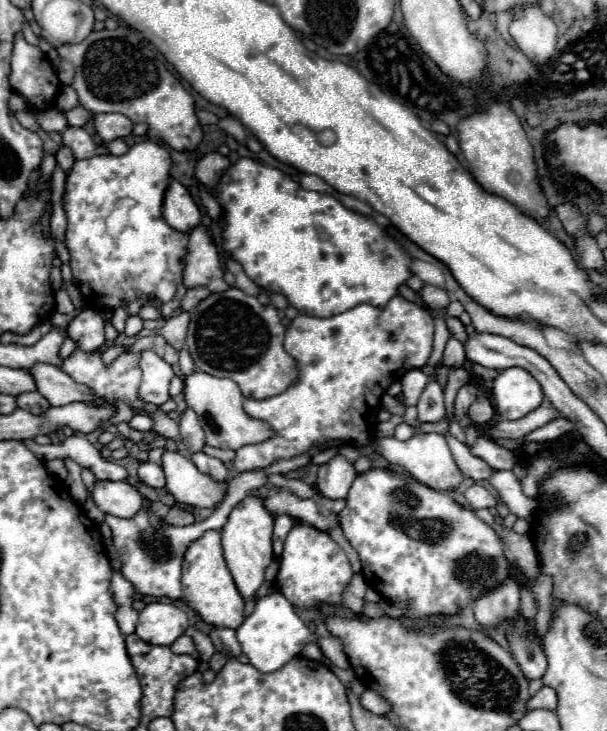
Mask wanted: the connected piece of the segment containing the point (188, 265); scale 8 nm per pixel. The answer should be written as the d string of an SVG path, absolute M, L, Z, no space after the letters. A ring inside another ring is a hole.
M197 226L191 230L187 252L183 270L183 284L187 288L207 286L211 292L225 292L229 288L223 280L221 254L207 226Z

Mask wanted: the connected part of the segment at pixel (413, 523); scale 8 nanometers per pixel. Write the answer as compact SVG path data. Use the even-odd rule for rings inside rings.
M371 468L355 478L347 494L347 506L339 514L339 524L361 558L365 582L387 602L405 606L405 616L413 620L437 614L453 616L473 604L481 592L489 592L489 588L503 584L511 574L505 546L487 522L473 510L457 504L451 496L433 490L411 476L395 474L389 468Z

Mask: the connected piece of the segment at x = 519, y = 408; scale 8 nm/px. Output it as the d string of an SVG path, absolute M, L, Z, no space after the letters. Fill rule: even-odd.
M523 368L501 370L491 384L497 414L505 420L519 420L541 406L541 384Z

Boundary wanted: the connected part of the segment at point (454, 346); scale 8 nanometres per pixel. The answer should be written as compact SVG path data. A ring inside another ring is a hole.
M451 335L444 350L442 363L449 368L461 367L465 360L466 354L463 344Z

